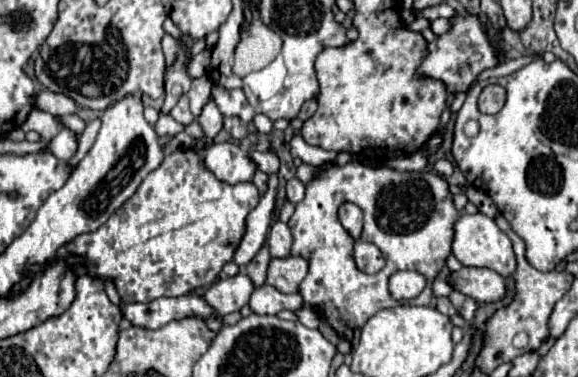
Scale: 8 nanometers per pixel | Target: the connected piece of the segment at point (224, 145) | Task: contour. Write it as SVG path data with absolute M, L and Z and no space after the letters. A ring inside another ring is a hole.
M221 142L205 148L203 164L217 180L227 184L249 182L257 170L255 164L247 160L247 154L233 142Z

